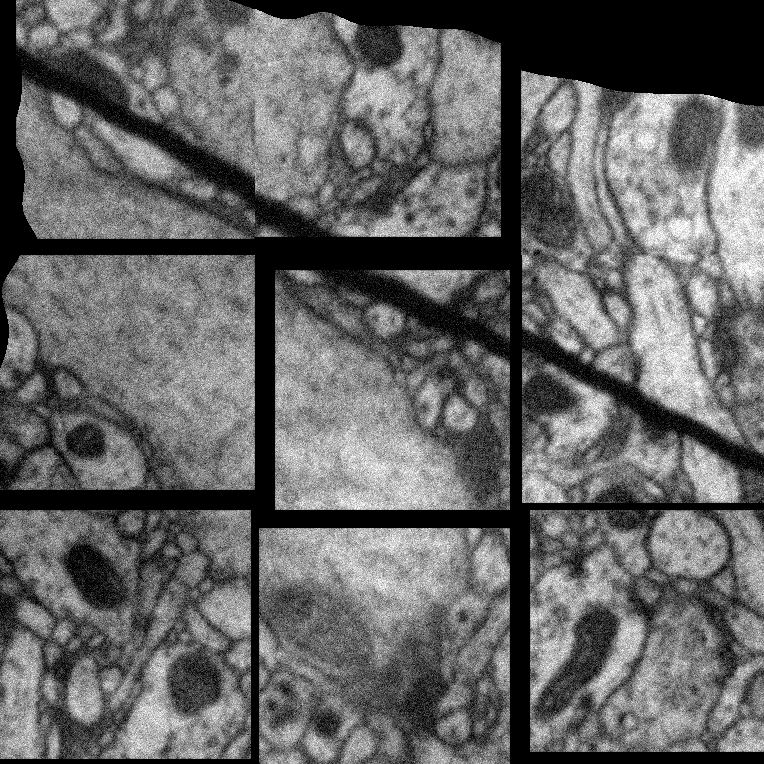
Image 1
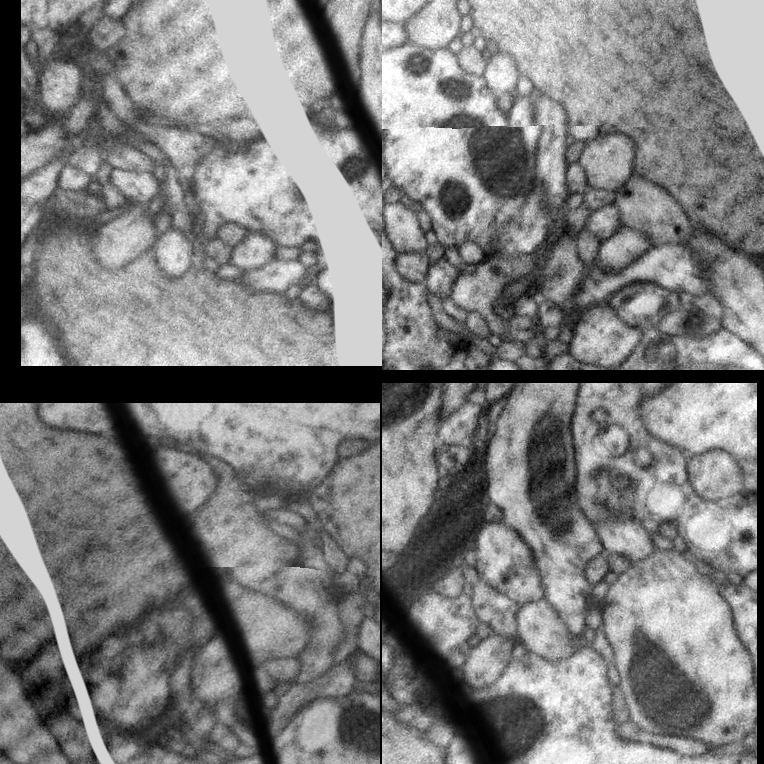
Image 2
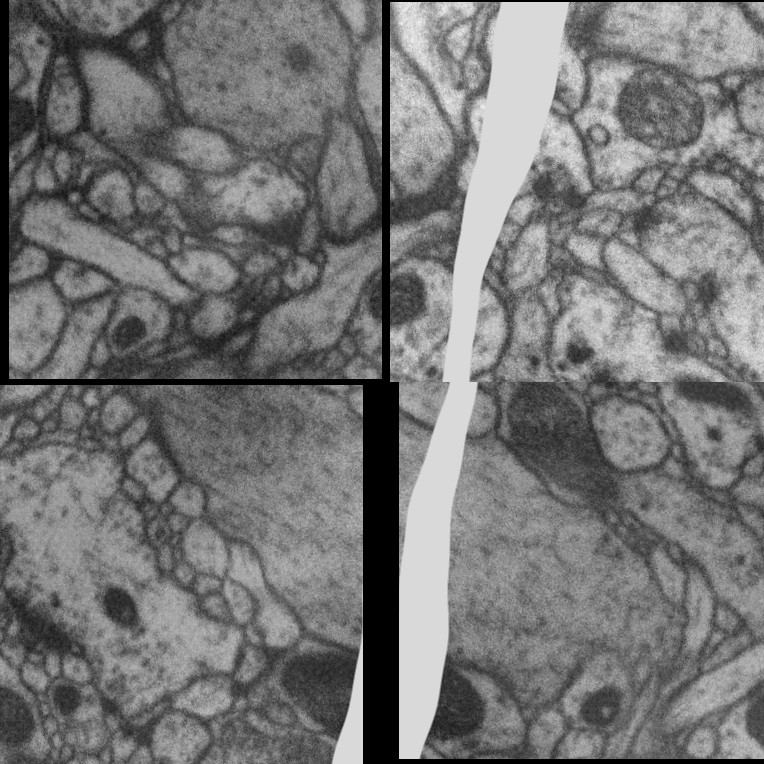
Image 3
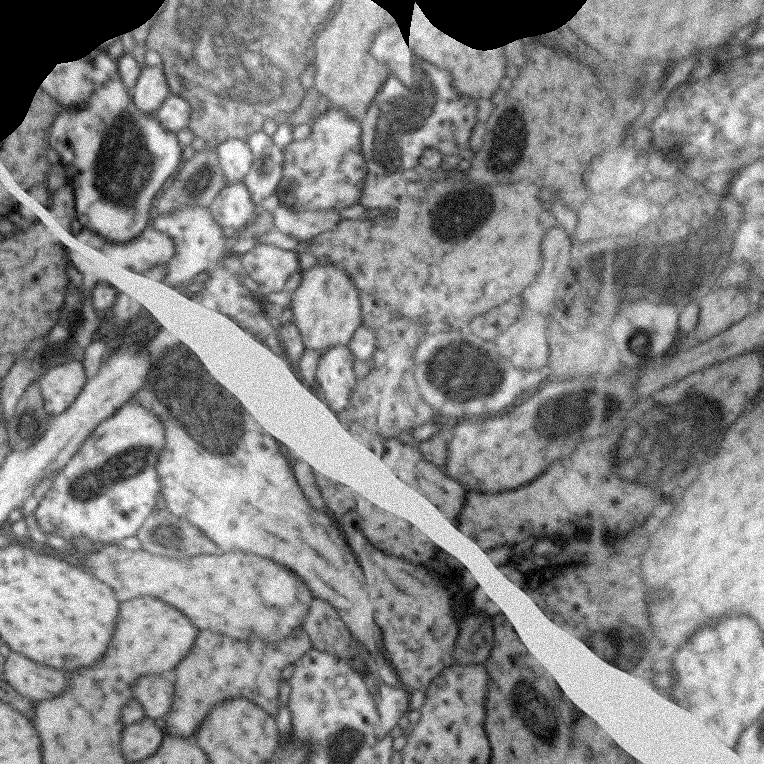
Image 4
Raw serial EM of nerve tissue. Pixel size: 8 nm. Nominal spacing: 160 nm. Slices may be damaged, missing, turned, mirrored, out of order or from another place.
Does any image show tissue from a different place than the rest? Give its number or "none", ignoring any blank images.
4

